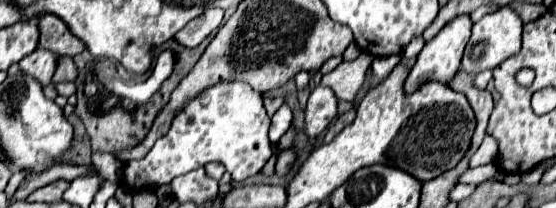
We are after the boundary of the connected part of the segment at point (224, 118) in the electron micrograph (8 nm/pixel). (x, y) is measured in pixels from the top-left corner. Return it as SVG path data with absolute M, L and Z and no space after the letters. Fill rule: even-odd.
M217 83L183 107L183 111L173 119L169 133L161 137L143 159L127 163L123 183L127 189L133 187L133 191L155 183L165 185L171 179L199 169L209 161L219 161L225 167L225 172L231 173L235 183L245 181L247 177L257 175L273 155L271 141L267 137L269 123L271 119L263 107L263 95L249 87L249 83ZM247 149L251 153L251 171L247 167Z

